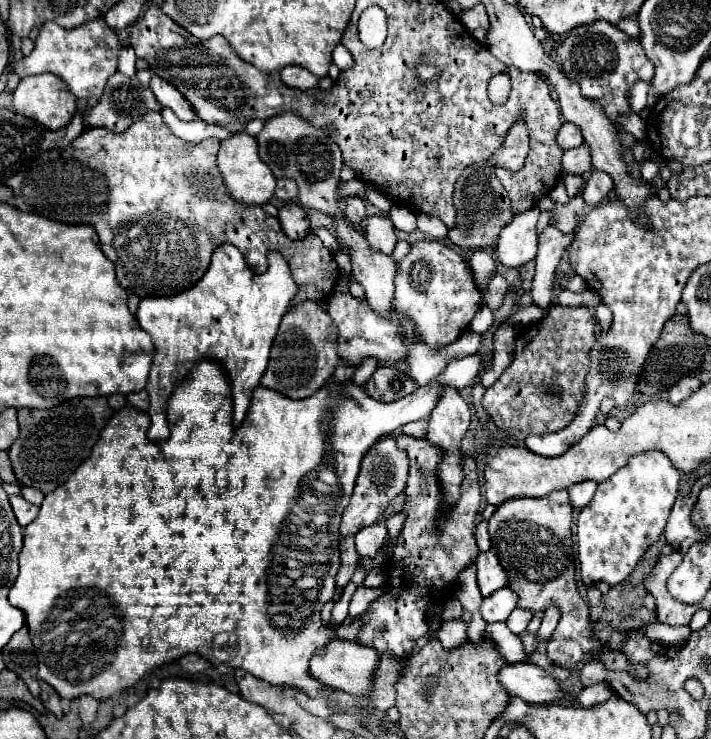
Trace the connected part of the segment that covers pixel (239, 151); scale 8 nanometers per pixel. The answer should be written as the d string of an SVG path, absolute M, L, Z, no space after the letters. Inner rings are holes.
M234 133L222 141L220 153L218 153L218 167L226 181L230 195L234 199L238 199L238 203L264 205L274 195L276 179L274 179L272 171L266 167L266 163L262 163L262 159L258 157L258 143L248 133Z

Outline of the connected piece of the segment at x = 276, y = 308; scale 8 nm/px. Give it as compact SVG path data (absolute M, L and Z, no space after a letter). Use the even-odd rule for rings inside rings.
M220 245L212 255L212 263L208 271L204 273L200 283L196 283L192 289L182 291L174 297L146 297L140 301L136 319L140 327L154 339L154 345L156 345L150 379L146 385L146 391L150 395L150 411L148 411L150 415L166 413L168 399L178 387L178 383L192 371L196 363L200 363L202 359L210 359L210 361L220 363L230 379L232 401L234 401L234 425L240 427L246 415L246 409L250 405L252 391L254 387L258 387L260 377L266 371L270 347L278 331L280 319L286 313L286 307L290 305L292 297L298 293L298 285L292 279L286 259L274 251L268 255L268 259L270 259L268 271L264 275L256 275L248 269L244 256L236 247Z

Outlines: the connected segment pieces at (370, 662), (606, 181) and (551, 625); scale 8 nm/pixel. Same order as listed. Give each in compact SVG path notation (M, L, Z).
M334 639L324 649L314 653L314 657L310 661L310 673L312 673L312 677L316 677L318 681L322 681L328 687L344 691L348 695L368 697L372 691L374 671L378 669L378 659L380 659L380 653L366 645L360 645L356 641Z
M594 171L590 175L590 179L586 181L584 189L582 189L582 199L588 205L596 207L596 205L600 205L608 197L608 193L612 191L612 187L614 187L614 183L612 183L610 175L606 175L604 171Z
M550 605L550 607L546 609L544 621L542 621L540 629L538 629L538 639L540 639L540 641L548 641L548 639L550 639L550 635L554 633L554 629L556 629L556 625L558 625L558 619L560 619L558 605Z

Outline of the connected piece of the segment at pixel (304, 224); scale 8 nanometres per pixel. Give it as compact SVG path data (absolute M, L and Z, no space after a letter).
M296 203L284 205L278 213L278 219L290 239L304 239L310 233L310 221L306 217L306 211Z

